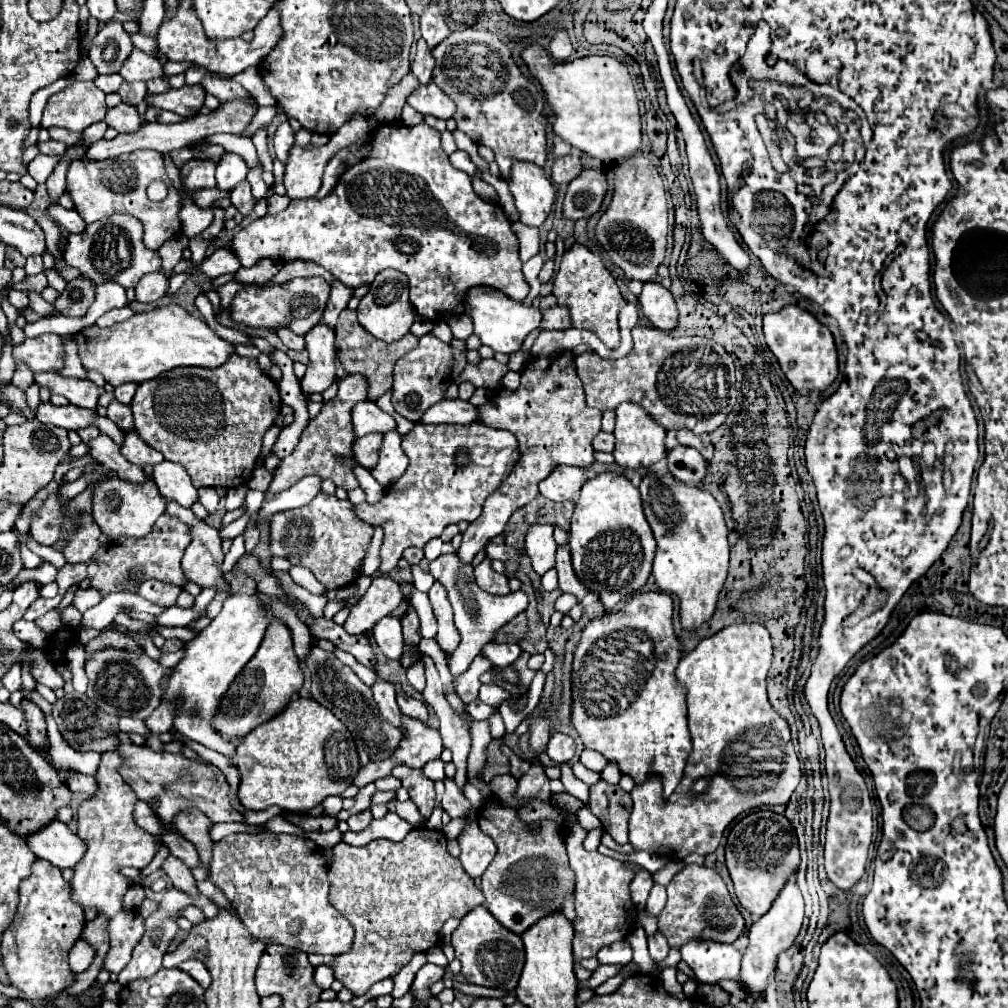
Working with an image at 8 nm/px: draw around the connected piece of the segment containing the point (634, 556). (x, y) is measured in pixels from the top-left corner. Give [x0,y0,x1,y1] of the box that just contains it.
[568,472,656,610]

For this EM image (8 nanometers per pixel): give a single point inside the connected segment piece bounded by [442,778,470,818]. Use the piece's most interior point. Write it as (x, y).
(454, 803)

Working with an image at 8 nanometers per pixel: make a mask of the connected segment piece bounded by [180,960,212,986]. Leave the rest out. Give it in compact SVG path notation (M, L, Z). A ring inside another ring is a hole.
M188 960L188 962L182 962L180 968L184 968L184 972L188 972L200 986L210 986L210 982L212 982L210 972L206 970L206 966L204 966L200 960Z

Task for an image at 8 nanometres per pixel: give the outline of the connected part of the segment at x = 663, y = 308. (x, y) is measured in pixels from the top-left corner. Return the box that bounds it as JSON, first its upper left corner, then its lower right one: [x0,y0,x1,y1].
[638,282,678,330]

